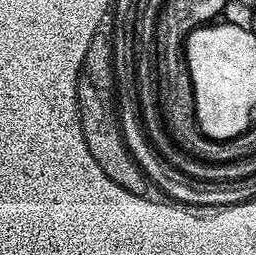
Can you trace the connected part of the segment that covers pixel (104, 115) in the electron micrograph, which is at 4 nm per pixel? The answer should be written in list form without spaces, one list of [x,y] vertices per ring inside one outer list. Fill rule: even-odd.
[[[102,29],[91,37],[91,45],[87,45],[87,57],[83,57],[83,65],[77,78],[77,112],[83,129],[83,141],[87,141],[87,149],[91,149],[91,157],[99,164],[99,169],[115,181],[127,193],[135,193],[135,197],[143,197],[143,201],[166,202],[167,196],[160,187],[153,184],[143,169],[139,169],[137,156],[129,151],[123,141],[119,103],[115,98],[115,76],[113,73],[113,41],[108,30]]]

